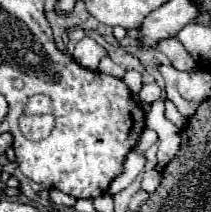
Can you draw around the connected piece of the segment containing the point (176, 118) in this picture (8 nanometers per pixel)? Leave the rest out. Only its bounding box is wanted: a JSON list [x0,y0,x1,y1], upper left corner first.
[166,100,188,128]

